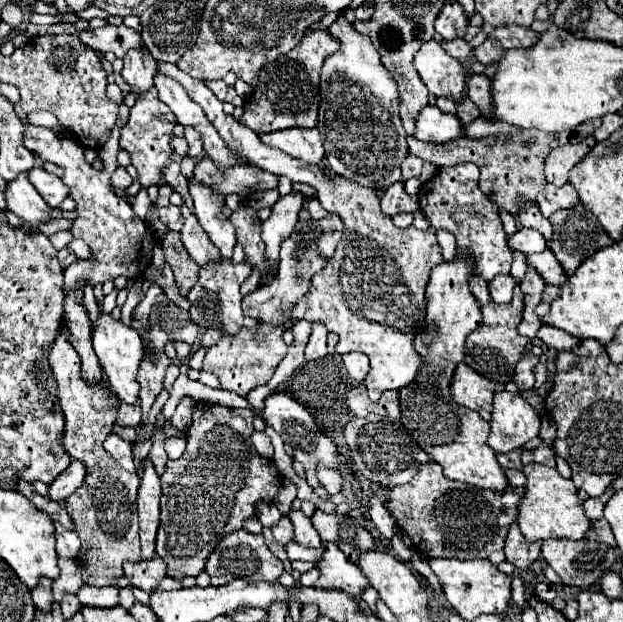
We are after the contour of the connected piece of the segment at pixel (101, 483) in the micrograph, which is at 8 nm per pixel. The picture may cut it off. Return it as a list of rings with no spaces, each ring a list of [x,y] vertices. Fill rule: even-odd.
[[[66,323],[58,331],[58,337],[50,347],[48,361],[58,385],[58,401],[66,421],[64,447],[70,457],[80,459],[86,465],[84,483],[66,499],[64,505],[76,523],[76,533],[82,539],[82,549],[76,557],[76,563],[82,571],[82,579],[86,585],[116,585],[118,579],[124,577],[124,563],[138,563],[142,559],[136,515],[136,493],[140,481],[136,473],[124,471],[102,447],[106,435],[114,429],[120,399],[106,379],[102,379],[94,387],[82,379],[82,361],[70,343]]]

